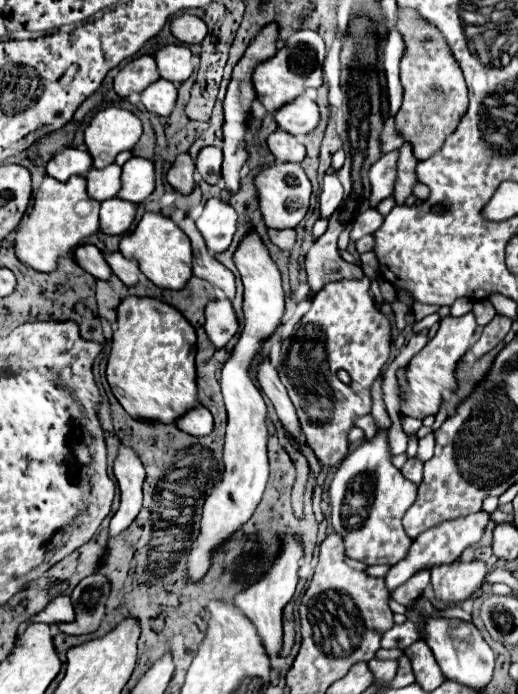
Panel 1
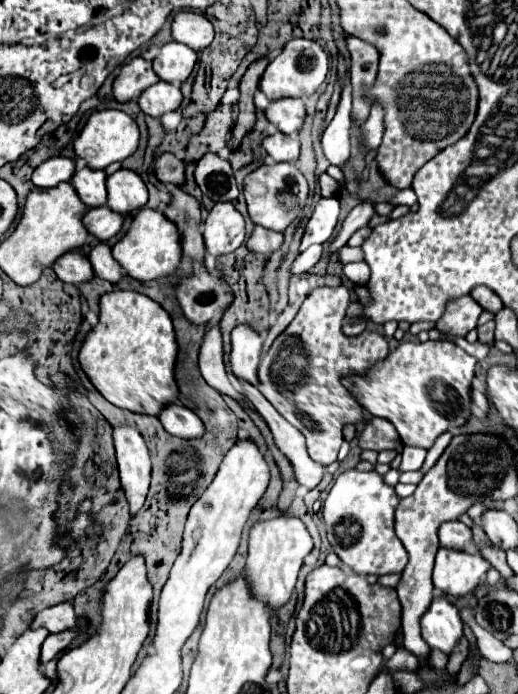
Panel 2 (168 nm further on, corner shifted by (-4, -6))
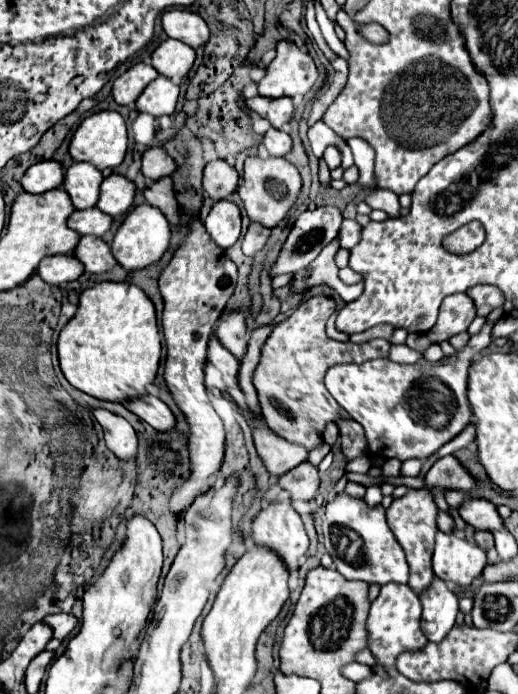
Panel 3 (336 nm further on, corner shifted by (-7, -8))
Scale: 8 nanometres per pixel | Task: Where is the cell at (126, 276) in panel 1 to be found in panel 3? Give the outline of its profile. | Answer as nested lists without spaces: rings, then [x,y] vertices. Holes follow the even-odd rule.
[[[81,236],[73,254],[83,262],[85,270],[93,274],[103,274],[117,266],[117,260],[113,258],[109,244],[95,236]]]

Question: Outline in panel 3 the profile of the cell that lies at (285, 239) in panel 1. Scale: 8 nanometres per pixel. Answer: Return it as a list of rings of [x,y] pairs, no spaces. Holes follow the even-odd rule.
[[[251,224],[245,234],[245,240],[243,240],[243,254],[255,256],[259,250],[263,250],[269,236],[271,236],[269,228],[263,228],[261,224]]]

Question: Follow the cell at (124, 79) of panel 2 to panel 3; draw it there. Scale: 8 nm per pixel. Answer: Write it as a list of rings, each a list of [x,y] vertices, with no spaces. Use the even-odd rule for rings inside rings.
[[[135,64],[131,66],[125,74],[121,74],[115,82],[113,82],[113,98],[117,104],[133,104],[137,100],[137,96],[145,90],[145,86],[149,82],[155,80],[157,70],[149,64]]]

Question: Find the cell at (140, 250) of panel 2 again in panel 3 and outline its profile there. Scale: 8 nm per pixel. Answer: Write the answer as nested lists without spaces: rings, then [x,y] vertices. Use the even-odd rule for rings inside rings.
[[[141,204],[141,206],[135,206],[127,214],[125,222],[121,224],[121,228],[115,234],[111,250],[113,250],[113,256],[117,258],[117,262],[125,270],[133,272],[133,270],[141,270],[141,268],[147,268],[155,262],[159,262],[161,256],[169,250],[169,244],[171,244],[171,228],[169,228],[169,222],[163,216],[163,212],[159,212],[151,204]]]

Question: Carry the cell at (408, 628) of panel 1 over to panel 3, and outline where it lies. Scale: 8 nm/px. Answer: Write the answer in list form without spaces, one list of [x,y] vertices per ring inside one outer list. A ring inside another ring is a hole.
[[[433,580],[419,598],[423,604],[423,634],[429,642],[441,642],[455,626],[455,618],[459,614],[457,596],[447,588],[447,584],[443,584],[443,580]]]

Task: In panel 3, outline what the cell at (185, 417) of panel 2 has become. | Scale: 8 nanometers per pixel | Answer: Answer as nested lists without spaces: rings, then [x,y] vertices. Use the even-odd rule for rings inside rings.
[[[147,394],[147,396],[139,398],[139,400],[123,402],[123,406],[133,410],[141,420],[151,424],[159,432],[169,432],[169,430],[173,430],[177,426],[177,418],[171,412],[171,408],[163,400],[159,400],[157,396]]]

